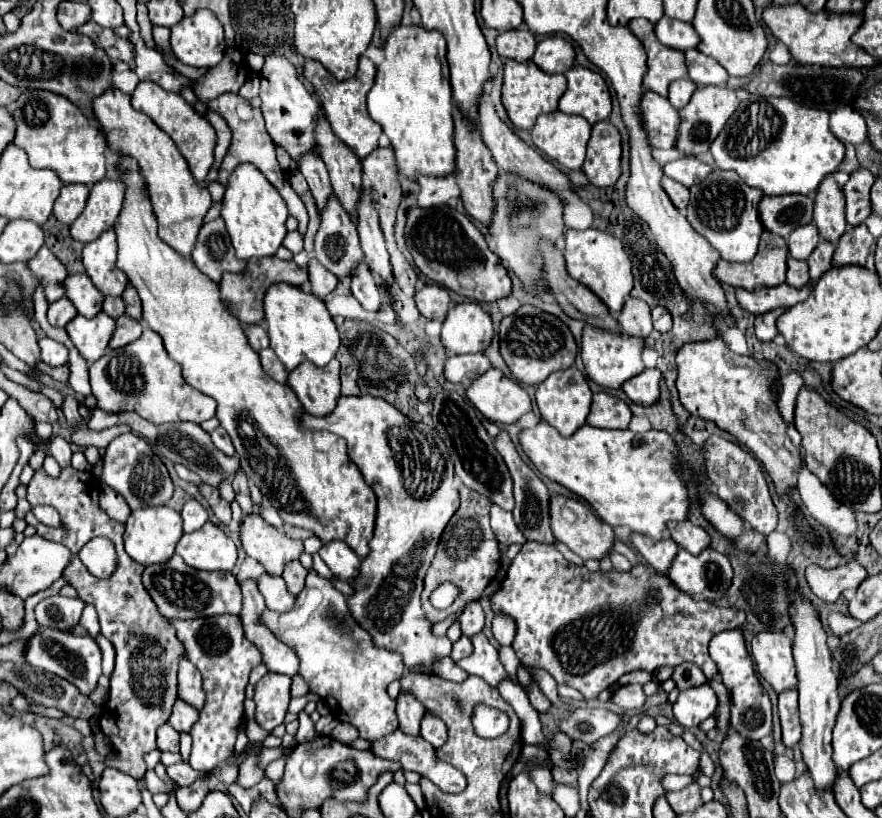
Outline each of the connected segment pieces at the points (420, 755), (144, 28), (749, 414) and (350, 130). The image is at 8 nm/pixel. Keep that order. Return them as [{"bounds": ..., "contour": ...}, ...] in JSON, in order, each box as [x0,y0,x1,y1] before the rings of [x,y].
[{"bounds":[370,729,466,793],"contour":[[[396,729],[396,733],[390,733],[388,737],[382,737],[380,741],[370,741],[370,751],[376,753],[378,757],[400,761],[402,763],[402,769],[416,771],[422,777],[428,777],[434,785],[438,785],[446,793],[460,793],[466,787],[466,777],[456,767],[452,767],[448,763],[442,763],[436,757],[436,749],[432,745],[428,745],[428,741],[424,741],[422,737],[406,735],[402,729]]]},{"bounds":[137,4,155,48],"contour":[[[137,4],[137,22],[140,27],[140,33],[146,44],[154,48],[155,43],[152,37],[152,24],[148,17],[148,10],[145,4]]]},{"bounds":[676,337,802,497],"contour":[[[720,337],[682,345],[676,355],[676,365],[676,389],[684,409],[716,423],[746,445],[762,461],[780,497],[788,489],[794,489],[802,457],[800,449],[794,447],[786,435],[786,423],[778,413],[776,397],[770,389],[772,381],[778,377],[775,366],[766,360],[754,361],[752,357],[732,353]]]},{"bounds":[302,55,382,159],"contour":[[[362,55],[356,75],[352,79],[348,79],[348,81],[336,81],[324,69],[322,63],[306,61],[302,75],[314,85],[314,91],[316,91],[320,103],[322,103],[322,109],[326,113],[326,119],[330,121],[330,127],[332,127],[334,135],[344,145],[348,145],[356,153],[356,157],[360,157],[360,159],[364,159],[368,153],[372,153],[378,147],[378,139],[382,135],[380,125],[374,123],[370,119],[368,111],[366,111],[366,95],[368,95],[368,89],[372,89],[372,81],[376,79],[376,65],[366,55]]]}]

